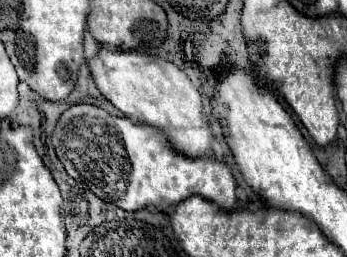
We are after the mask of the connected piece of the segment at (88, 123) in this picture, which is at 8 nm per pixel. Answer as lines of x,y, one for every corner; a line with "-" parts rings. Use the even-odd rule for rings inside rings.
73,105
61,115
53,131
53,147
65,171
75,181
129,213
149,205
167,209
191,195
201,195
227,211
237,205
235,179
225,163
177,155
155,127
135,125
127,117
113,117
93,105

